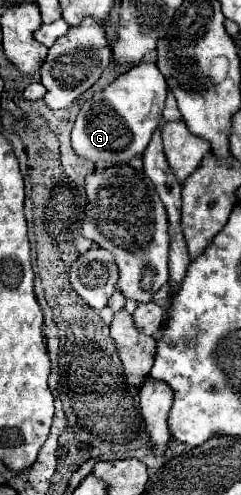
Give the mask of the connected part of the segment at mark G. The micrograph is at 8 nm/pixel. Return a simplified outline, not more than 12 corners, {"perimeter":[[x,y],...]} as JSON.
{"perimeter":[[140,63],[88,99],[72,149],[90,163],[142,155],[166,81]]}

